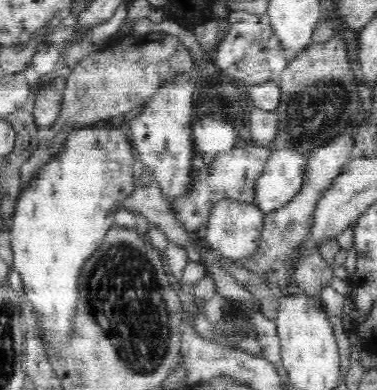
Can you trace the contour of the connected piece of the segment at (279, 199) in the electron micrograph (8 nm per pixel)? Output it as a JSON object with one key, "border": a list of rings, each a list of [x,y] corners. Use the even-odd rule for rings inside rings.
{"border":[[[277,147],[268,148],[269,158],[263,175],[256,183],[258,202],[257,206],[266,213],[275,211],[291,203],[301,191],[305,178],[309,175],[310,155],[293,148],[279,149]]]}

